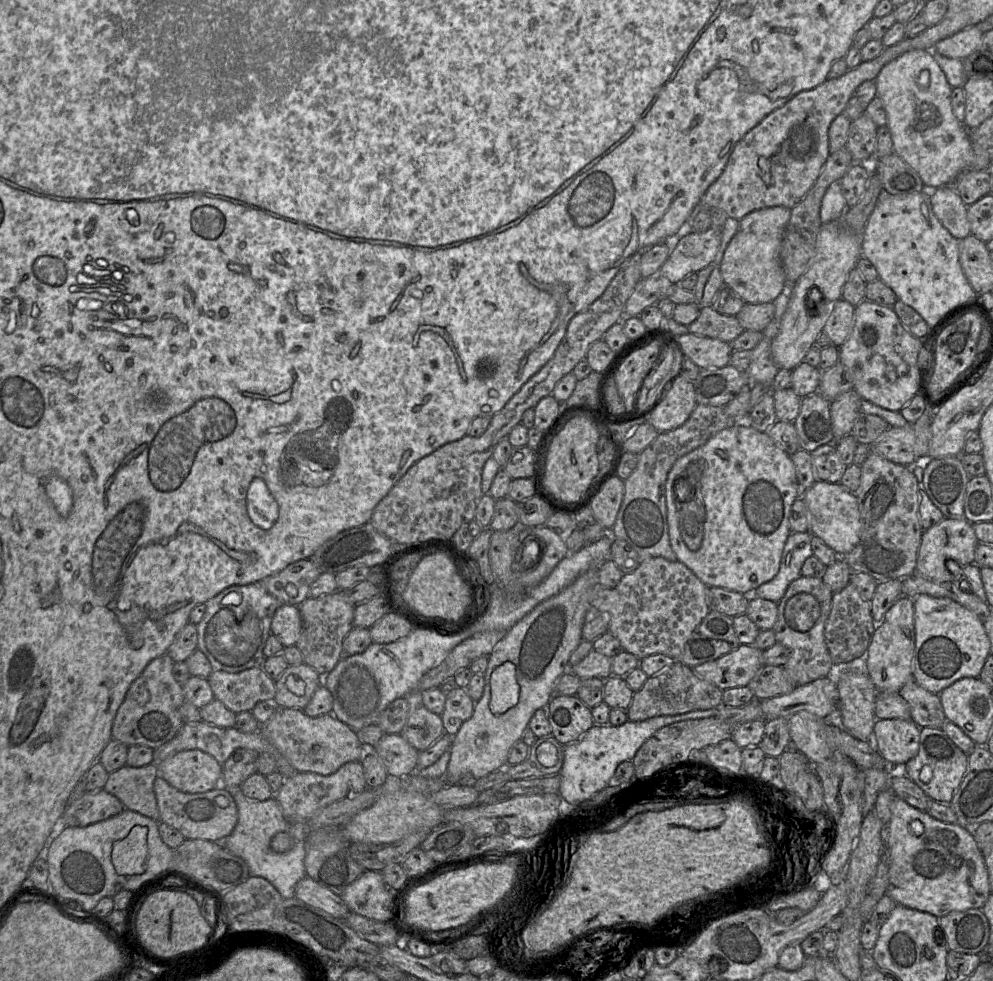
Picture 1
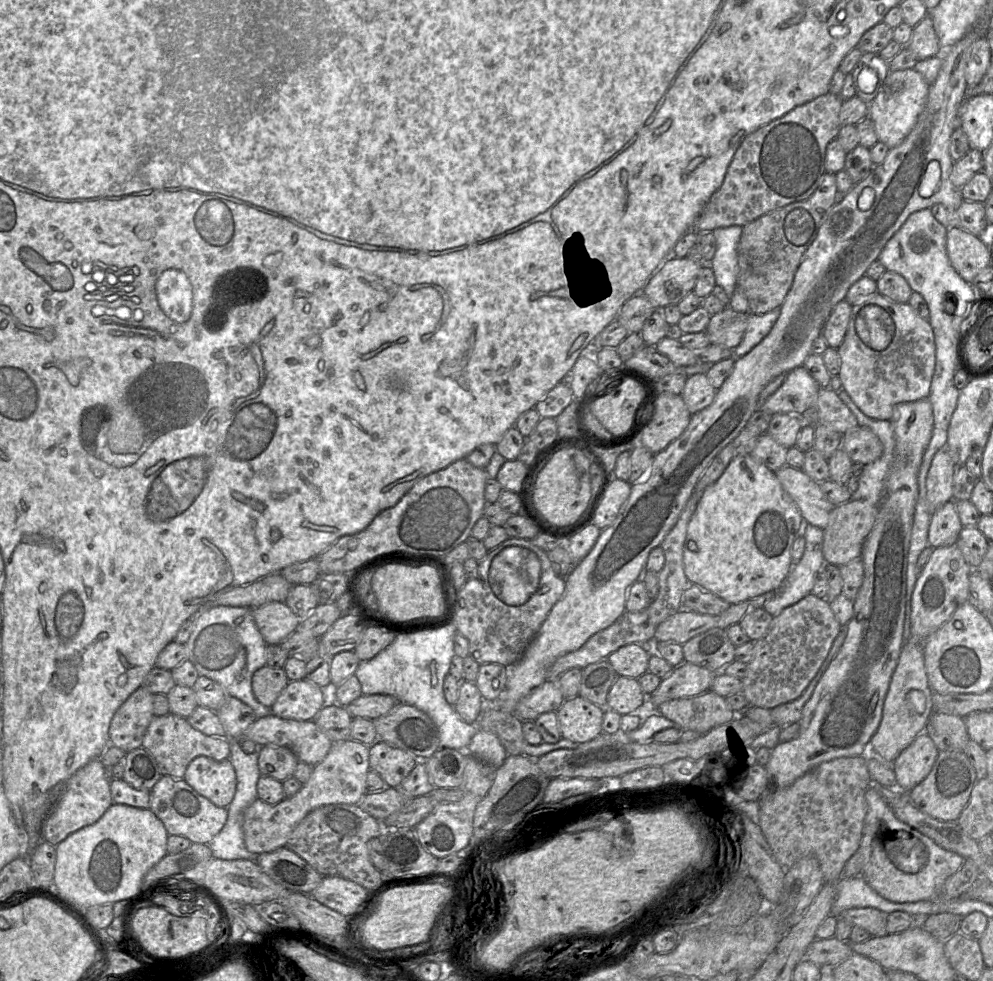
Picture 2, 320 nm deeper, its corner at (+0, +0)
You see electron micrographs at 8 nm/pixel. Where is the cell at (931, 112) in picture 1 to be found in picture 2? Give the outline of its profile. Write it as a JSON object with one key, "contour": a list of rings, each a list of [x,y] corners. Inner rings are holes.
{"contour":[[[914,68],[889,71],[880,90],[868,106],[868,117],[874,124],[878,142],[884,143],[889,149],[893,149],[902,143],[916,125],[919,115],[925,108],[929,87],[930,85],[923,76]]]}

